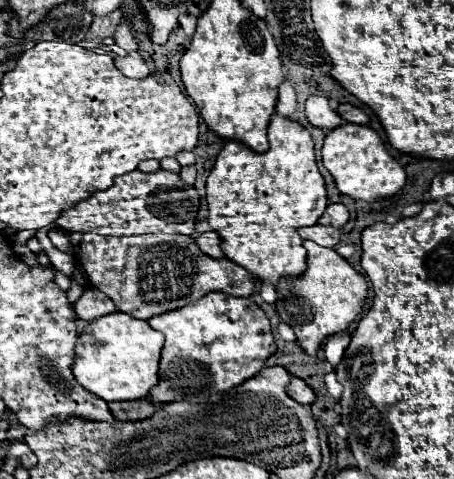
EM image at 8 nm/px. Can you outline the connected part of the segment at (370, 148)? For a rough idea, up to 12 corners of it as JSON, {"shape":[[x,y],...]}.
{"shape":[[343,123],[323,165],[351,199],[387,199],[407,181],[367,125]]}

